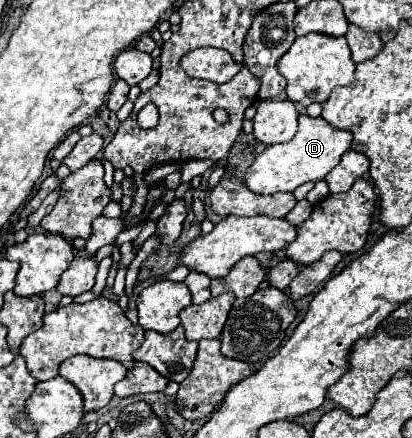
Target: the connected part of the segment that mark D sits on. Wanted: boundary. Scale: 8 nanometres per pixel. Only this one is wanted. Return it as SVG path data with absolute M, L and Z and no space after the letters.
M307 114L299 116L299 130L295 138L287 144L273 144L267 146L249 166L243 180L249 188L253 188L259 194L275 194L275 192L291 192L297 186L305 182L317 182L323 180L341 160L343 152L351 148L353 134L345 132L341 128L331 126L321 116L311 118Z

